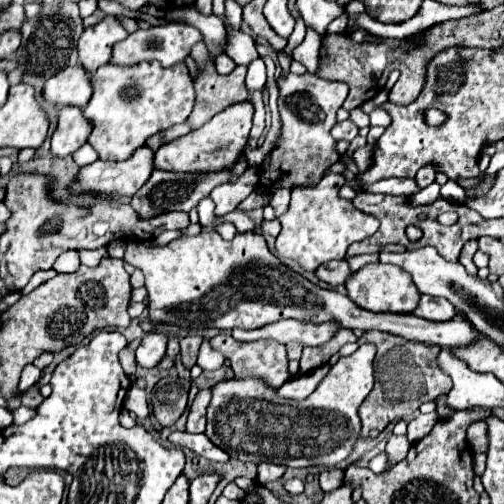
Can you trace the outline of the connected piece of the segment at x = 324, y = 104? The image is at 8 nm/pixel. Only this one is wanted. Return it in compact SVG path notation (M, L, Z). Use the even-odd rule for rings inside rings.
M309 72L303 76L287 74L279 86L279 114L283 120L283 130L277 146L271 150L271 166L259 172L261 186L273 192L277 188L291 190L297 186L313 186L321 180L323 172L339 160L331 128L337 122L335 114L343 106L347 92L349 88L345 82L331 82Z

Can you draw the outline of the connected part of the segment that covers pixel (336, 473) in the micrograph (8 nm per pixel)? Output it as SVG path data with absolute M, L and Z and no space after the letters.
M341 468L323 470L323 472L321 472L321 476L319 476L319 484L321 484L323 492L337 490L339 486L343 486L343 470L341 470Z

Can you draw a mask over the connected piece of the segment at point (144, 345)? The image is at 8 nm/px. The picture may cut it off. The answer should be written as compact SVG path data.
M149 332L143 336L143 340L135 352L137 364L143 368L155 368L161 362L161 358L165 356L165 350L167 350L167 338L159 332Z

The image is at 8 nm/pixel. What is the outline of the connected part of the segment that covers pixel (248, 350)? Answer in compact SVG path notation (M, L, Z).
M221 332L209 342L217 352L229 358L236 379L259 378L271 384L271 388L277 388L291 378L287 372L285 346L275 340L237 342L231 334Z

